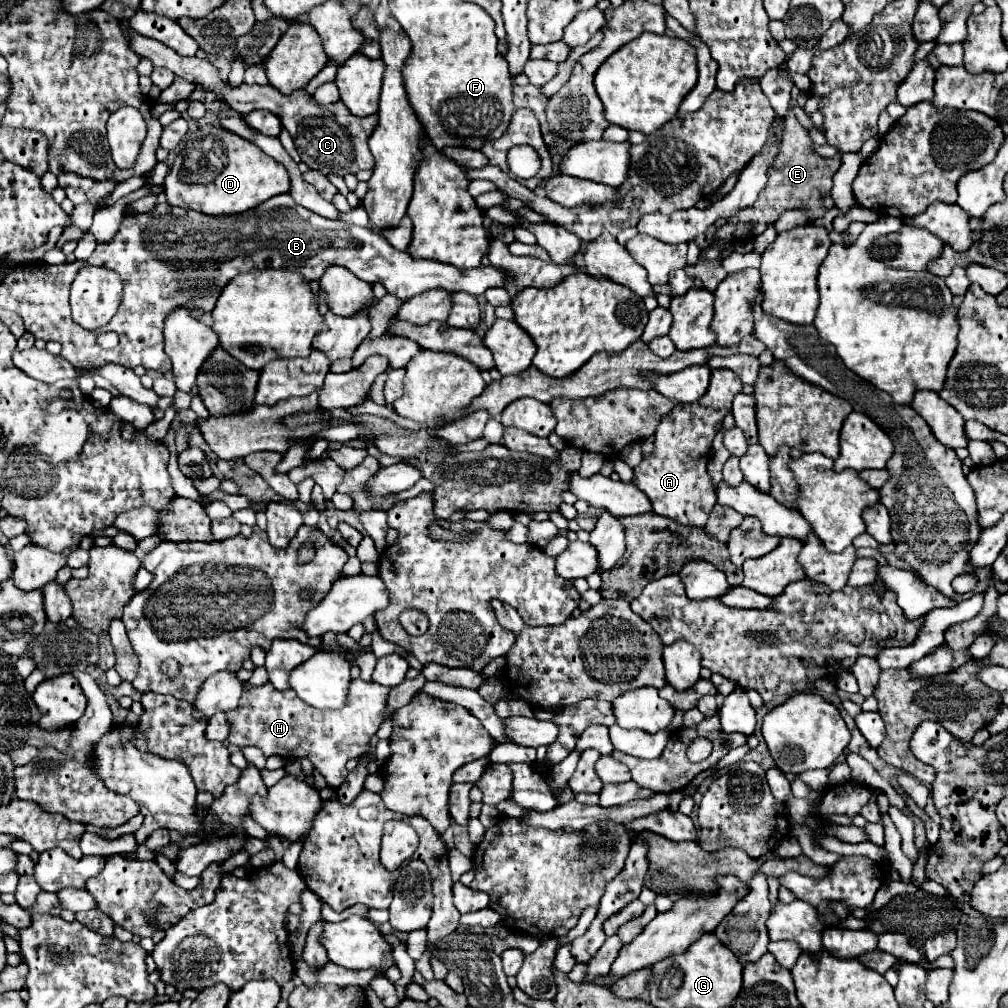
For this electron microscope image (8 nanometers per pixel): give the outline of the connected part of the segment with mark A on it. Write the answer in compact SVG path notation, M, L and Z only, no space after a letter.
M713 370L711 384L697 404L677 406L661 424L655 434L655 452L645 456L635 468L633 484L641 488L659 516L671 518L683 526L705 526L711 508L715 506L713 482L707 474L707 456L715 438L715 426L725 418L731 408L733 396L741 392L741 380L731 370Z

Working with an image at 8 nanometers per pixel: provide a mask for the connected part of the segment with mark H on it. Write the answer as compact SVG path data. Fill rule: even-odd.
M353 680L349 684L349 696L343 708L319 710L305 704L303 700L297 700L297 694L293 690L279 692L269 682L255 688L245 682L239 706L225 714L231 726L229 742L239 748L255 746L263 750L265 758L309 758L315 770L327 780L327 784L331 788L337 788L347 778L347 760L369 752L369 740L375 736L383 722L383 708L387 704L389 690L391 688L385 688L377 682ZM293 754L297 754L297 758Z

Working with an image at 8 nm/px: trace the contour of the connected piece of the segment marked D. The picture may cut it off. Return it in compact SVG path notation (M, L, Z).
M203 126L193 132L193 136L185 142L185 150L177 154L167 178L165 178L165 196L169 204L177 204L181 208L189 210L199 210L205 214L235 214L235 212L245 212L249 208L255 208L257 204L289 192L289 174L283 164L267 156L259 146L253 142L243 140L241 136L225 130L225 128L215 128L215 126Z

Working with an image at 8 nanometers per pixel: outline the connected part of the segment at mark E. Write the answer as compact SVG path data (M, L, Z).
M789 110L785 116L785 132L783 132L783 142L781 150L777 152L773 164L769 166L769 180L767 186L761 190L759 200L751 206L753 212L757 212L757 222L775 222L777 216L785 210L807 210L809 220L819 220L827 210L835 206L831 198L831 188L833 188L833 176L841 166L841 156L837 158L819 158L817 154L811 152L811 138L809 132L799 124L795 114Z

